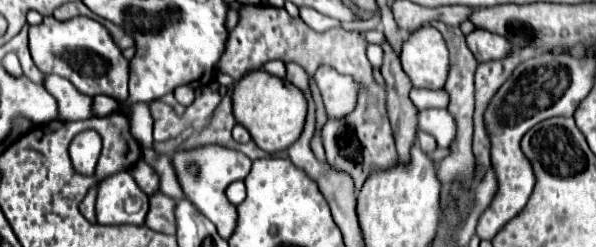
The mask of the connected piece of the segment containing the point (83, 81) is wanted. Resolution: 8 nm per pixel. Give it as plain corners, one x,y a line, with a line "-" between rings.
46,16
42,24
30,26
30,54
40,72
58,74
88,96
104,94
118,102
128,100
128,60
116,48
108,30
92,18
76,16
60,22

